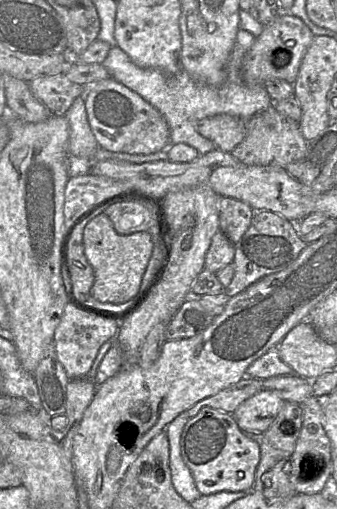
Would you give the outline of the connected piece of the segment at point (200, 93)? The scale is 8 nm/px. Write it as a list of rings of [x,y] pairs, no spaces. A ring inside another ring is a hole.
[[[239,29],[226,65],[227,78],[220,86],[198,82],[185,70],[176,75],[169,75],[158,69],[140,68],[117,46],[111,47],[101,65],[113,79],[137,93],[163,116],[170,130],[170,145],[184,143],[203,155],[217,148],[213,142],[197,132],[195,124],[198,120],[216,115],[230,115],[248,121],[255,114],[272,106],[264,84],[248,85],[242,77],[244,55],[252,47],[255,39],[250,32]]]

